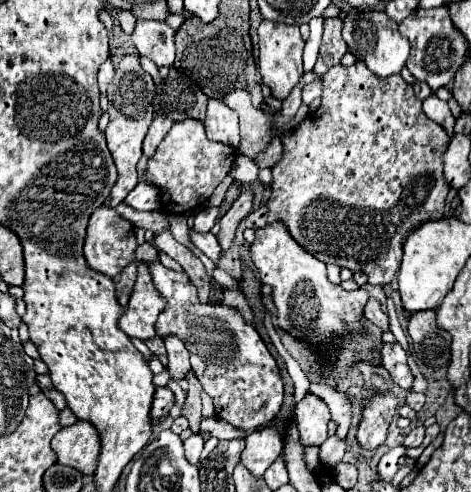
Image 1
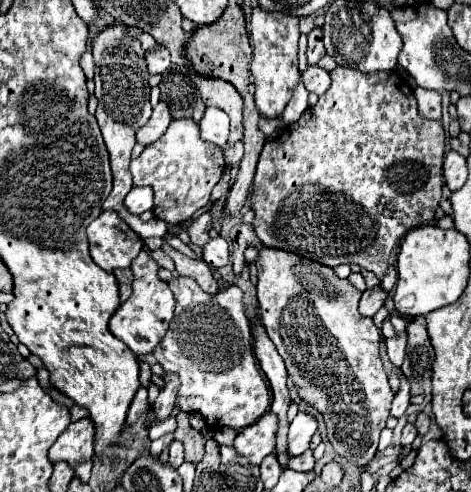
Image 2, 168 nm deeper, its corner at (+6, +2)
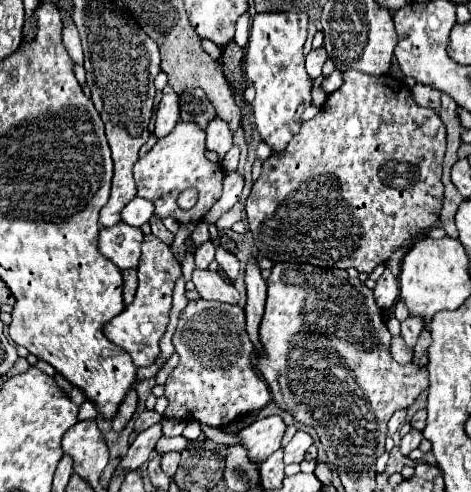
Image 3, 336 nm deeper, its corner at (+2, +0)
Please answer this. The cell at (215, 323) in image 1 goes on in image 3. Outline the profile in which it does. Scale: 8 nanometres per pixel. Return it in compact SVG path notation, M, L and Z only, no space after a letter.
M200 299L200 301L190 301L190 303L186 305L186 309L180 313L178 329L176 329L176 333L174 333L172 343L174 343L174 347L176 347L176 353L180 355L180 363L178 363L178 367L170 373L170 379L164 383L164 397L168 399L168 407L166 407L166 411L164 411L164 417L166 417L166 419L196 419L196 421L200 421L200 423L204 423L204 425L210 425L210 427L222 427L222 425L232 423L232 421L238 419L240 415L256 413L256 411L260 411L264 405L268 405L268 401L270 401L270 391L268 391L266 383L258 377L258 373L254 371L254 367L252 367L250 355L252 355L252 351L254 351L254 345L252 345L252 341L248 339L248 333L246 333L246 315L244 315L244 309L242 309L240 305L228 305L228 303L204 301L204 299Z

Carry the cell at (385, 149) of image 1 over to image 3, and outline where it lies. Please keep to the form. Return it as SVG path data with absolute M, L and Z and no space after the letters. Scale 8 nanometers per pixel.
M354 69L346 71L344 85L338 91L328 95L326 105L320 109L320 113L314 119L302 123L300 133L296 133L292 137L292 141L288 143L284 153L270 155L270 159L262 165L260 177L252 185L252 191L246 199L246 217L248 217L252 237L254 237L254 245L260 251L260 257L266 257L274 263L310 263L310 265L326 267L326 269L354 267L358 271L370 273L376 265L388 261L388 257L398 247L402 247L404 241L408 241L410 237L418 237L420 233L428 231L438 221L438 215L442 209L442 199L444 199L444 185L440 181L444 151L446 151L446 129L444 129L442 119L438 117L436 111L418 107L410 99L408 85L404 85L402 81L398 81L390 75L374 77L374 75L354 71Z

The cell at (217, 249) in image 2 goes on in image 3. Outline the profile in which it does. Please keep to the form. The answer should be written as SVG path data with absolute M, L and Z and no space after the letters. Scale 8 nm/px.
M216 247L216 261L218 261L218 265L224 269L224 273L228 275L228 279L234 283L236 277L238 277L238 273L240 273L240 263L238 263L236 255L228 253L228 251L222 249L222 247Z

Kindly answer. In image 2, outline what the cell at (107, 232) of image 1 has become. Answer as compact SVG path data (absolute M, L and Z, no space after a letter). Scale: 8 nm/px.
M102 211L88 225L88 243L90 257L104 271L130 267L144 245L142 239L130 229L130 225L112 211Z

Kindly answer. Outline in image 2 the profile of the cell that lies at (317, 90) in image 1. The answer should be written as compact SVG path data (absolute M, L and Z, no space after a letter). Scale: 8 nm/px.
M306 67L306 71L302 73L302 81L306 89L316 95L324 95L330 87L330 75L322 67Z

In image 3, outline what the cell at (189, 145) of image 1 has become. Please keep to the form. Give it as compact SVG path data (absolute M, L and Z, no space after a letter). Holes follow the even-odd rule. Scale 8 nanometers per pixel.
M180 121L170 135L158 139L158 143L136 161L134 165L134 179L138 187L138 195L152 201L156 207L156 215L160 219L174 217L178 223L192 223L202 221L204 215L210 211L210 207L220 199L222 195L222 167L218 163L212 163L204 157L206 143L204 143L204 131L196 127L196 123L184 123ZM196 187L198 189L198 203L196 207L182 211L176 205L176 197L182 189Z

